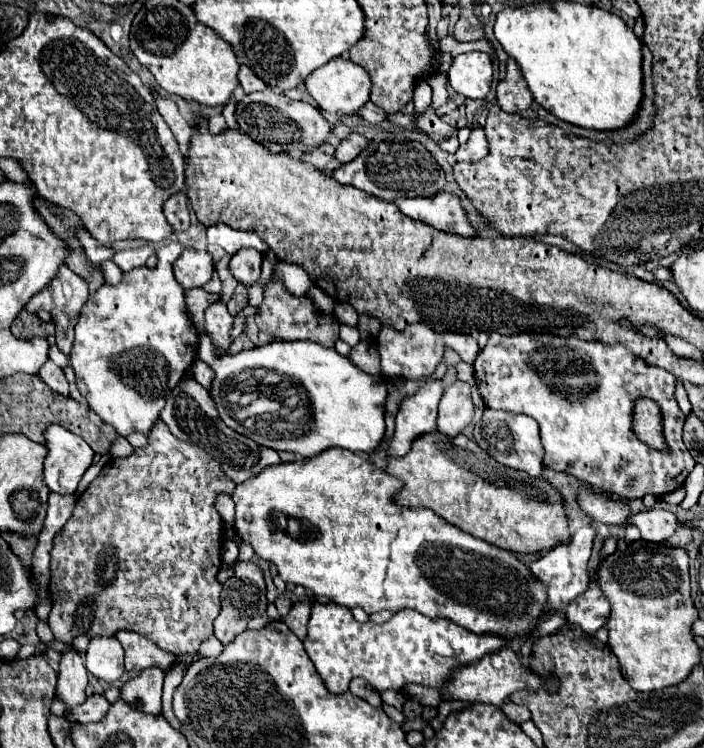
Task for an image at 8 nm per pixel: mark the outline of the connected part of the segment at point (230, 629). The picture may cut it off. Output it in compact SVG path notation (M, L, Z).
M236 563L234 575L222 587L222 611L214 621L214 635L222 645L234 641L234 637L248 629L248 621L266 613L266 583L264 573L256 563Z

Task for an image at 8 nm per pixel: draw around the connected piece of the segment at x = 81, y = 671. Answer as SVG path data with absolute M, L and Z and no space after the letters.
M68 645L68 649L62 651L56 693L66 703L66 707L76 707L86 699L84 695L86 685L88 685L88 671L84 667L84 661L80 653L72 645Z

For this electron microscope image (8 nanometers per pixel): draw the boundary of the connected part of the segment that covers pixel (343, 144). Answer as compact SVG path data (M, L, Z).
M350 133L346 139L340 141L340 145L336 147L336 159L340 163L350 163L354 161L354 157L358 157L358 153L362 153L362 149L366 147L368 139L364 135L358 133Z

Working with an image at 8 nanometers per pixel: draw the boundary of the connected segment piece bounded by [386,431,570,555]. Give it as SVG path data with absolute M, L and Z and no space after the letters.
M426 433L418 439L414 439L412 449L406 457L388 457L388 469L390 475L400 477L404 481L404 489L394 497L394 501L402 507L428 507L454 527L484 539L496 547L514 551L514 553L526 553L534 555L540 551L554 549L558 545L570 543L570 531L568 531L568 517L564 511L564 495L552 487L542 477L530 477L522 471L510 469L506 465L498 465L488 453L484 453L472 439L464 435L456 437L442 437L442 433Z

